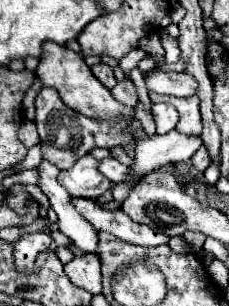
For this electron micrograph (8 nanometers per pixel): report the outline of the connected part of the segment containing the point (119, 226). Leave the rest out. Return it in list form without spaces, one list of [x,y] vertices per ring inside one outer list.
[[[73,199],[73,205],[97,231],[107,231],[107,233],[119,237],[121,241],[141,245],[141,247],[169,243],[169,237],[165,233],[157,233],[147,225],[139,225],[139,223],[131,221],[121,209],[103,211],[99,203],[87,201],[87,199]]]

